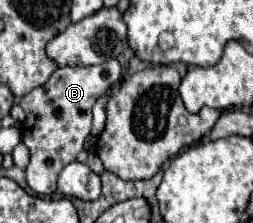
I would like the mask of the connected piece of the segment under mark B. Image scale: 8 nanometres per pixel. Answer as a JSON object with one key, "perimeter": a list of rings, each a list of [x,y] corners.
{"perimeter":[[[109,59],[101,65],[89,67],[59,67],[45,85],[35,87],[19,101],[19,105],[27,113],[27,119],[21,129],[23,143],[31,151],[31,161],[25,169],[27,185],[37,195],[51,195],[57,191],[57,177],[63,165],[77,159],[77,155],[83,151],[85,139],[91,133],[91,107],[121,77],[123,69],[117,59]]]}

